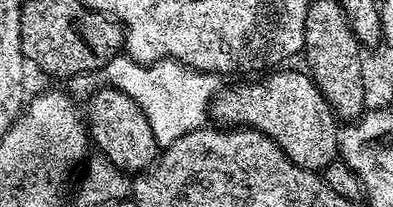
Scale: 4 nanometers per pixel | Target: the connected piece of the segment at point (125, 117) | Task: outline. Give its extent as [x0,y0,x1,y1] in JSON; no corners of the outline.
[87,87,158,173]

